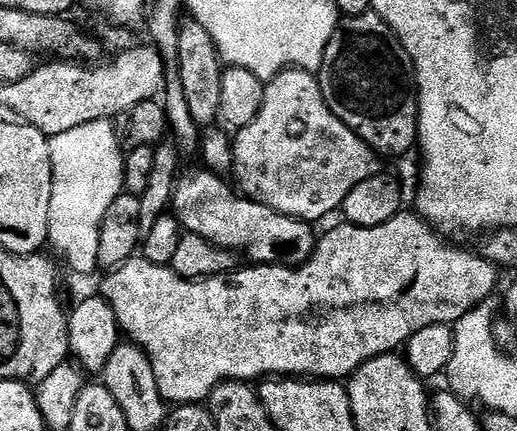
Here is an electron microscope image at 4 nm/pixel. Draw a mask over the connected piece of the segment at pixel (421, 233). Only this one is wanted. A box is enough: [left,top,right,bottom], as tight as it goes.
[101,211,500,405]

